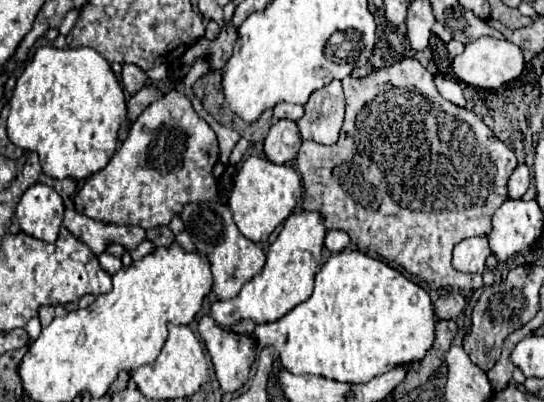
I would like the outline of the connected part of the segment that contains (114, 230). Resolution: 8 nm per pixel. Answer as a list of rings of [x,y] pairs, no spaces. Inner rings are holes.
[[[65,210],[63,226],[77,238],[81,238],[97,256],[103,254],[109,244],[121,244],[125,248],[135,248],[139,240],[145,240],[145,230],[141,226],[117,226],[93,220],[77,210]]]

